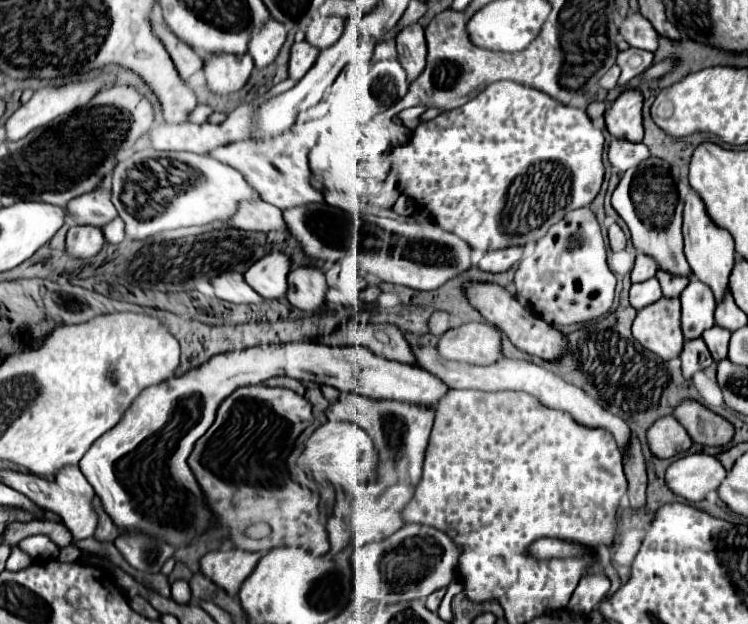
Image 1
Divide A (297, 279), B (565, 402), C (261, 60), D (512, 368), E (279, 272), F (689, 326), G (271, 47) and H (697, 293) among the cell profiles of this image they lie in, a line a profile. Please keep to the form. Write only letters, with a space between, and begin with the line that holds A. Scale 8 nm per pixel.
A
B D
C G
E
F H

